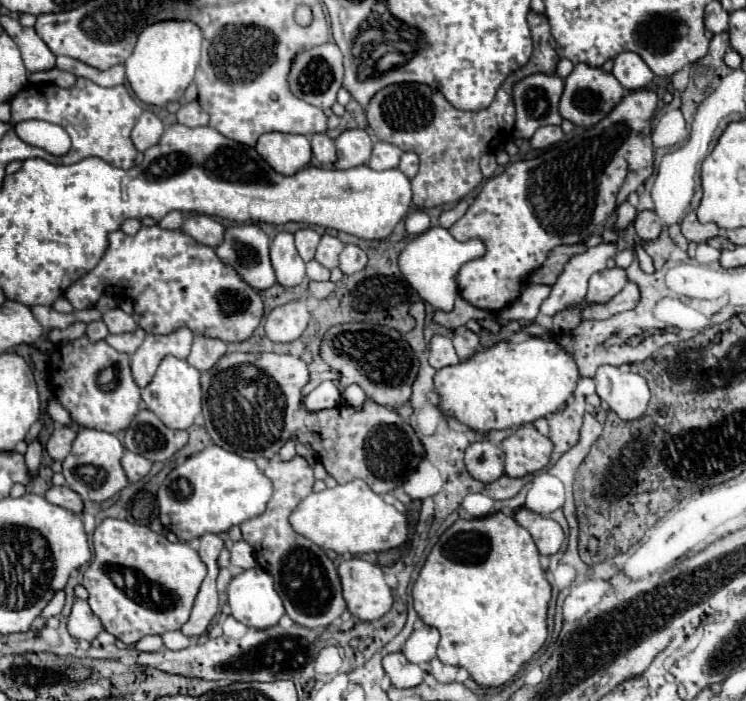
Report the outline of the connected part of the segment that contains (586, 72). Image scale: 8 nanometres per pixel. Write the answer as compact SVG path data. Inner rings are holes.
M585 63L575 65L573 73L565 79L565 91L561 95L559 103L559 113L563 119L569 119L577 127L591 127L599 123L611 109L623 99L623 87L621 83L607 71L599 67L589 67Z

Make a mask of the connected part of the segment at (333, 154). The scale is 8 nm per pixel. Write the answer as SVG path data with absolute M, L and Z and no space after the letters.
M315 133L311 135L311 149L313 155L319 163L323 165L333 165L337 161L337 151L335 151L335 141L329 139L325 133Z

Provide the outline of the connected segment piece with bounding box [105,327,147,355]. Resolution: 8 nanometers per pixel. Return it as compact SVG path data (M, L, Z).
M137 327L135 331L131 331L131 333L119 333L119 335L107 335L107 343L113 347L113 349L117 349L117 351L121 351L121 353L129 353L129 355L133 355L135 353L135 349L139 349L139 345L143 343L143 339L145 339L145 331L141 329L141 327Z

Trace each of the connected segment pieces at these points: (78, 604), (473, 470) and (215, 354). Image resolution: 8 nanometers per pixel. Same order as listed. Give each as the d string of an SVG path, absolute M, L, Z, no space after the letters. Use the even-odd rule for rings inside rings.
M75 599L71 615L69 615L67 629L69 629L71 637L75 637L75 639L93 641L103 631L103 625L101 625L99 617L91 611L91 607L89 607L87 601Z
M489 441L473 443L465 451L465 465L473 479L491 483L503 475L503 451Z
M195 335L191 353L187 357L187 361L199 369L199 371L207 371L211 369L219 357L223 357L227 353L227 343L219 341L215 337L203 337L203 335Z

